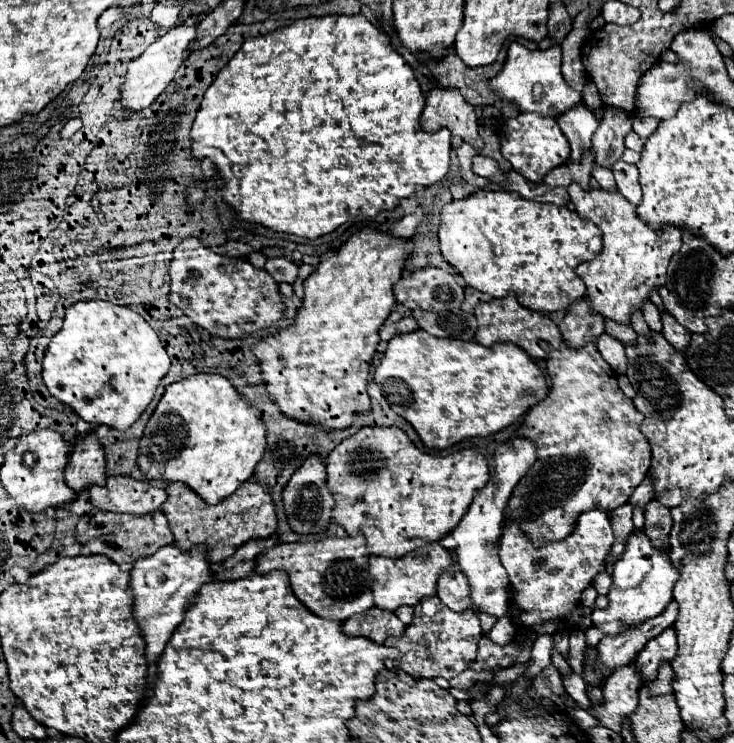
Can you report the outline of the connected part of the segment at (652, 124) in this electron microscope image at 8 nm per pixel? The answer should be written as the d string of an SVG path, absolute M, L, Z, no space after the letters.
M636 117L633 121L632 128L643 140L646 140L658 127L659 121L660 120L653 117Z

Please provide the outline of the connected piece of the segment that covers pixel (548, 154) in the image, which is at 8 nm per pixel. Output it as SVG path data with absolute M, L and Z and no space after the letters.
M517 115L515 119L509 119L503 125L499 137L503 157L513 165L513 169L519 175L523 175L533 183L541 183L543 175L549 169L563 165L569 157L569 143L555 119L543 119L539 115Z

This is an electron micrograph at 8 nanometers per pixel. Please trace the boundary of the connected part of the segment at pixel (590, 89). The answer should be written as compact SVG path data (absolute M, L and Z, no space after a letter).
M585 81L583 89L581 89L581 95L583 95L583 101L585 101L591 109L601 107L601 99L599 99L599 93L597 93L597 87L595 87L593 81Z

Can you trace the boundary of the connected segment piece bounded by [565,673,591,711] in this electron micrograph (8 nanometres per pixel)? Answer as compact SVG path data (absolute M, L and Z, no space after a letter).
M573 673L573 675L567 679L565 687L567 687L567 693L579 703L579 707L583 707L585 711L589 711L591 701L589 701L587 695L585 695L585 681L583 681L577 673Z

